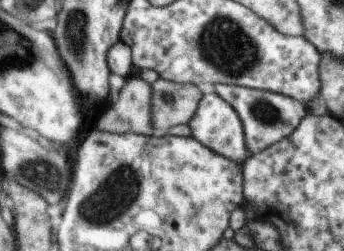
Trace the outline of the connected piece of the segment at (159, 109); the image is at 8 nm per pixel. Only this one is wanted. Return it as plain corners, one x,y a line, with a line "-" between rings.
157,78
150,84
150,122
152,129
163,132
173,125
189,123
197,111
201,93
196,85

